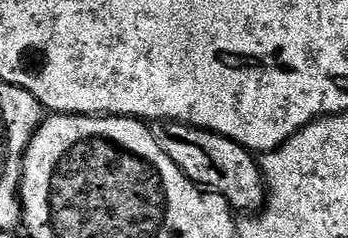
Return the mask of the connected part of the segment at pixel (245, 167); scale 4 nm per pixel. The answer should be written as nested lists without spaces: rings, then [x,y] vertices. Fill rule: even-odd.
[[[152,121],[150,127],[165,156],[169,156],[169,160],[173,160],[173,164],[177,164],[177,168],[181,168],[181,172],[185,172],[196,186],[220,194],[231,205],[232,211],[262,211],[268,193],[260,163],[252,151],[211,130],[202,130],[184,122]]]

